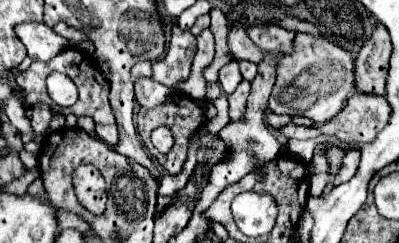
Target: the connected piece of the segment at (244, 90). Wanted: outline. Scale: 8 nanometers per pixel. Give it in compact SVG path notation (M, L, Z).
M242 80L238 88L234 90L234 94L228 98L230 108L232 108L232 120L240 120L244 118L244 110L246 110L246 102L250 93L251 83L247 80Z

